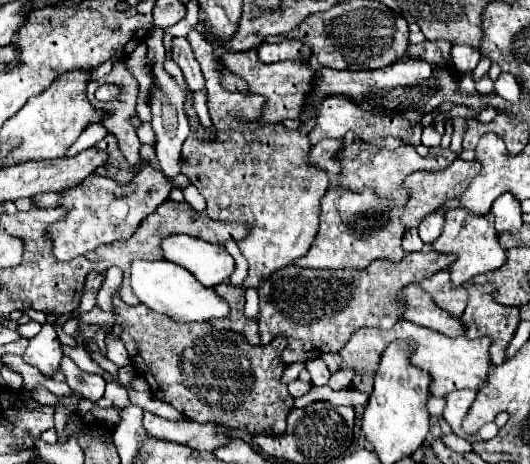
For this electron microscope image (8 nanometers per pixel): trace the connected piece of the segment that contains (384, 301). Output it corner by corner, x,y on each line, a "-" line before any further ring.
437,251
407,253
399,263
377,259
363,271
349,269
347,279
343,277
343,281
347,281
347,287
339,289
325,289
327,271
287,265
275,271
271,279
263,279
263,283
259,283
257,287
261,305
261,345
269,345
273,337
285,335
289,343
283,351
283,363
289,365
313,359
319,353
339,351
349,341
349,337
361,327
391,329
403,317
403,287
407,287
409,283
421,283
437,271
447,269
453,261
455,255
445,255

